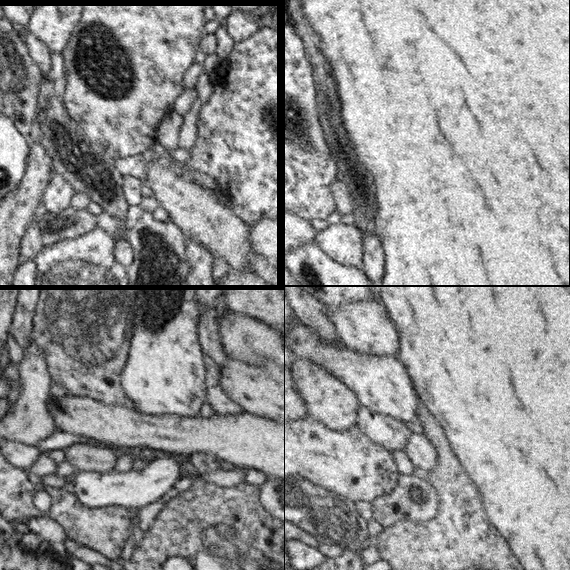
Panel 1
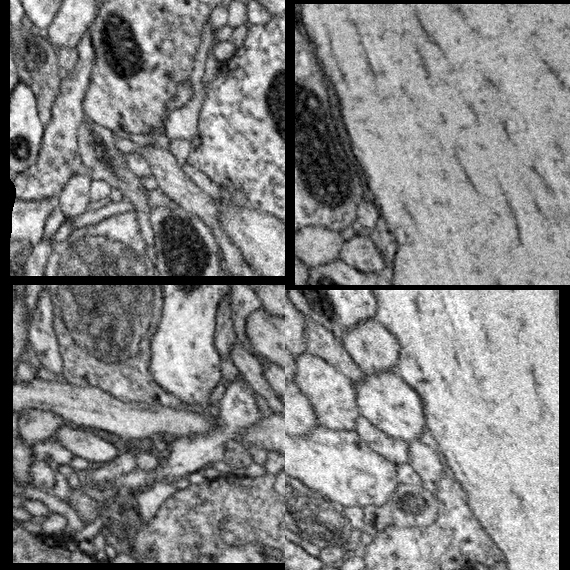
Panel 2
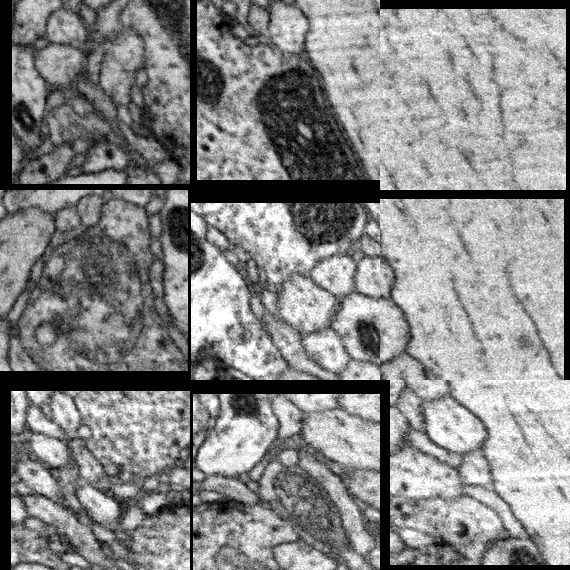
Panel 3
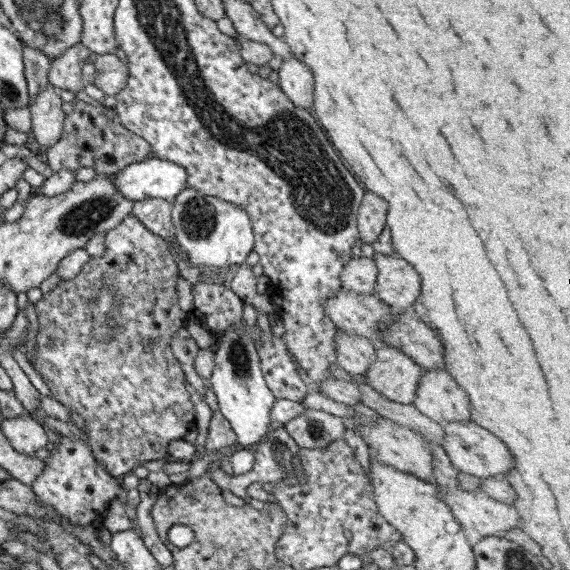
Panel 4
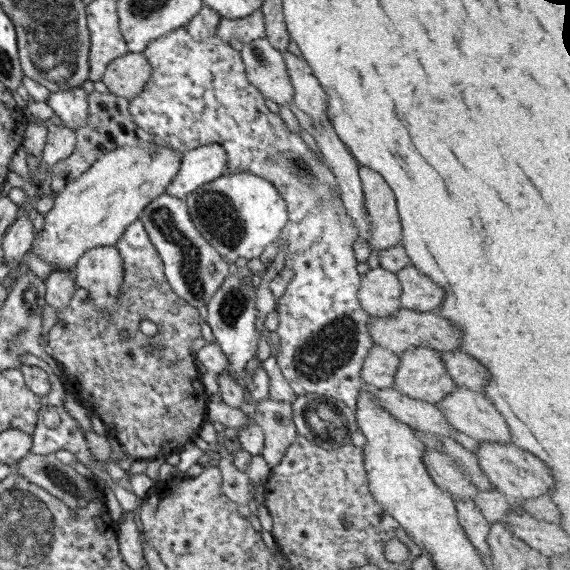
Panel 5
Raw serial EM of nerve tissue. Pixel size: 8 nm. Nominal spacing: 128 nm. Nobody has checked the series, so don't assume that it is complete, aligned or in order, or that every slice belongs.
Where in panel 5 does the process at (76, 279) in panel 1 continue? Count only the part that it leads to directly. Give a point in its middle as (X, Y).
(147, 391)

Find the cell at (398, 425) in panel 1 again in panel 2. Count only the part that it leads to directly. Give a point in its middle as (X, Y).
(395, 451)

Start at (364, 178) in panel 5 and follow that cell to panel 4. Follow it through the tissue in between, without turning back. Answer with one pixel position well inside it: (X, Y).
(371, 217)

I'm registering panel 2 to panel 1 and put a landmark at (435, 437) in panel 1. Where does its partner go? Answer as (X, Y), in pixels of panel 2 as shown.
(424, 441)

